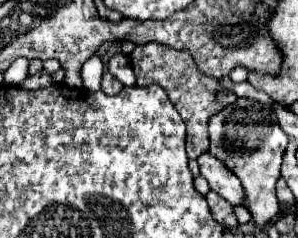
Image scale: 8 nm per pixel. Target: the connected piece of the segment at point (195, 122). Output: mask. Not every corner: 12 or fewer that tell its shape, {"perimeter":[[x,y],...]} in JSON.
{"perimeter":[[185,50],[131,54],[137,86],[159,84],[187,126],[187,156],[209,150],[207,120],[235,94]]}

